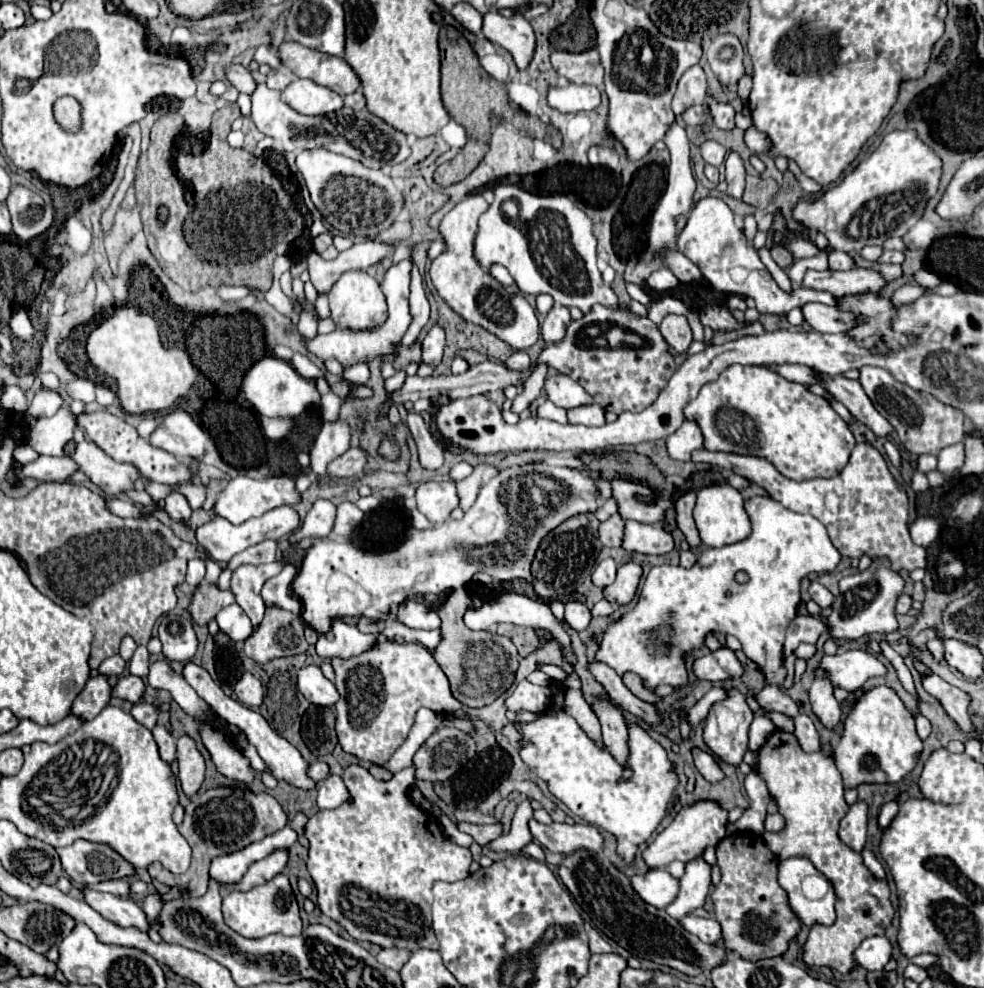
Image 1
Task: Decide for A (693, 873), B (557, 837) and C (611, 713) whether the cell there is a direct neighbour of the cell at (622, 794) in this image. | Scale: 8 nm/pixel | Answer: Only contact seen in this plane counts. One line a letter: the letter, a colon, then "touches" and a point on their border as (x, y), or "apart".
A: apart
B: touches (590, 824)
C: touches (626, 743)

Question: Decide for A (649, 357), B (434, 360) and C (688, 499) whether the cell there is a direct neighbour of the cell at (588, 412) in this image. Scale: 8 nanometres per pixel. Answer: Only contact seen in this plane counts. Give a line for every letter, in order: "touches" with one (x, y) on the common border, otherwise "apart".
A: touches (599, 405)
B: apart
C: apart

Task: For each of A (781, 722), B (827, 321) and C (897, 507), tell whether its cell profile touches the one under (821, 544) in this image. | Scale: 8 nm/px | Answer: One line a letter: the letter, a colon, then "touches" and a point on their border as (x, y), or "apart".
A: touches (782, 713)
B: apart
C: touches (813, 516)

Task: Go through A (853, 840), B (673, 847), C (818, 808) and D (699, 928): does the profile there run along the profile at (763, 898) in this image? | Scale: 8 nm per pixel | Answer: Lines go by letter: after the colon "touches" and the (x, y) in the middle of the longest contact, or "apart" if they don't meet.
A: apart
B: touches (720, 840)
C: touches (769, 848)
D: touches (719, 925)

